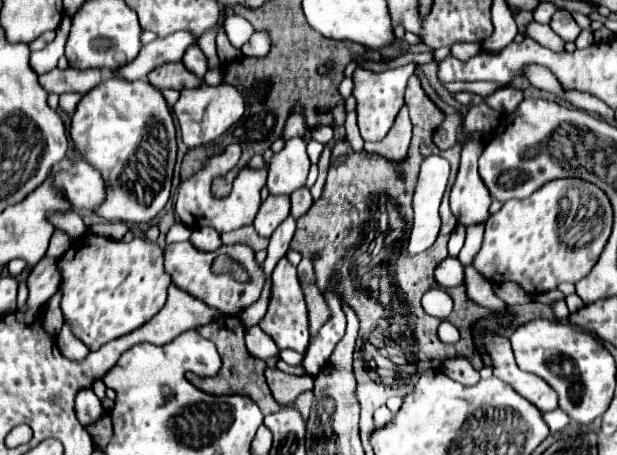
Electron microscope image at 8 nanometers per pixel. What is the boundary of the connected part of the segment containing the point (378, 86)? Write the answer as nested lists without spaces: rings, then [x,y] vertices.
[[[407,63],[397,69],[389,69],[385,73],[375,73],[365,67],[357,67],[353,73],[353,97],[357,101],[357,125],[361,131],[361,137],[365,141],[381,141],[387,131],[391,129],[399,109],[405,105],[403,93],[409,75],[415,71],[413,63]]]

